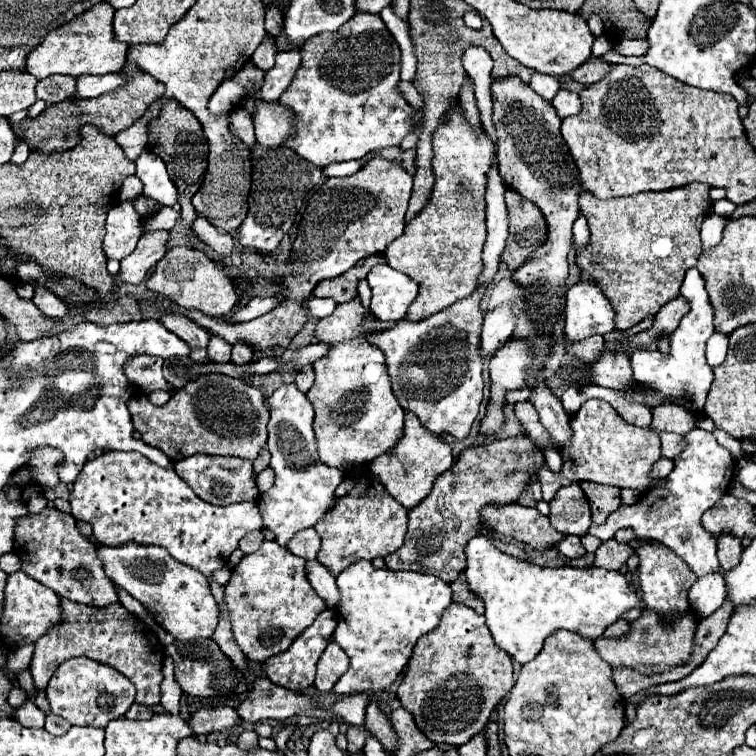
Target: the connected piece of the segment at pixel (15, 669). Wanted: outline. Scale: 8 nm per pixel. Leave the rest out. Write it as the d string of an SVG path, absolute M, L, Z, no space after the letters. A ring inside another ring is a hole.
M24 645L24 647L20 647L20 651L10 653L8 655L8 671L14 673L14 675L18 675L20 671L28 669L30 659L32 659L32 651L34 651L32 645Z

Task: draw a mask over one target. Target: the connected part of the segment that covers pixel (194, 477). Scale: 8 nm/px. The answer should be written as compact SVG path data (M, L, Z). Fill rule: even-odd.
M190 455L178 463L174 463L176 473L184 479L192 491L212 505L232 505L242 501L254 501L260 493L254 485L252 463L238 457L218 457L218 455Z

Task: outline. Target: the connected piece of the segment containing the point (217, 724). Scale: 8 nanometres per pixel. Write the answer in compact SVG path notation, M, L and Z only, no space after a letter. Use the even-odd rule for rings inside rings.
M204 707L196 711L190 719L194 735L208 735L212 731L224 731L240 725L242 721L236 715L234 707Z

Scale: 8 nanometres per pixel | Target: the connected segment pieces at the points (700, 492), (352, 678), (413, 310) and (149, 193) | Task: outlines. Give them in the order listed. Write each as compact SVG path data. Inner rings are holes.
M686 433L684 441L686 449L682 451L682 455L674 459L674 469L668 475L666 485L648 491L632 507L620 507L608 517L604 525L591 525L587 533L604 542L614 536L613 529L630 527L636 531L636 539L654 539L664 543L688 563L688 567L696 577L702 577L720 571L720 565L716 557L718 539L702 527L700 517L706 509L714 507L720 501L720 497L728 491L736 463L732 453L716 443L714 435ZM686 545L688 545L688 555L686 555Z
M362 559L338 575L338 589L340 607L334 641L348 655L350 667L334 685L336 695L370 695L388 689L408 663L416 641L438 627L442 613L452 603L450 585L438 577L374 569L370 561Z
M456 103L450 119L434 133L432 145L432 167L436 175L432 197L408 225L404 235L400 235L384 253L392 269L402 271L420 287L418 297L406 315L406 319L412 321L426 319L476 291L478 275L482 273L480 255L486 239L484 191L494 153L490 137L468 127L462 109Z
M144 151L136 159L136 177L144 183L146 197L152 197L162 205L174 205L178 201L176 187L170 181L162 159L152 151Z

